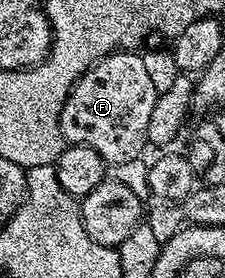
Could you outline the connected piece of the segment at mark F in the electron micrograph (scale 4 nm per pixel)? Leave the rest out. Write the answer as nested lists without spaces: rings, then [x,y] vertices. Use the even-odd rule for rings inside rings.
[[[133,50],[114,52],[112,56],[104,56],[97,61],[77,79],[61,111],[60,139],[66,145],[95,150],[95,154],[99,154],[109,166],[142,159],[142,152],[147,145],[148,123],[151,122],[159,88],[153,85],[153,76],[149,73],[144,58],[137,55],[141,54]]]

